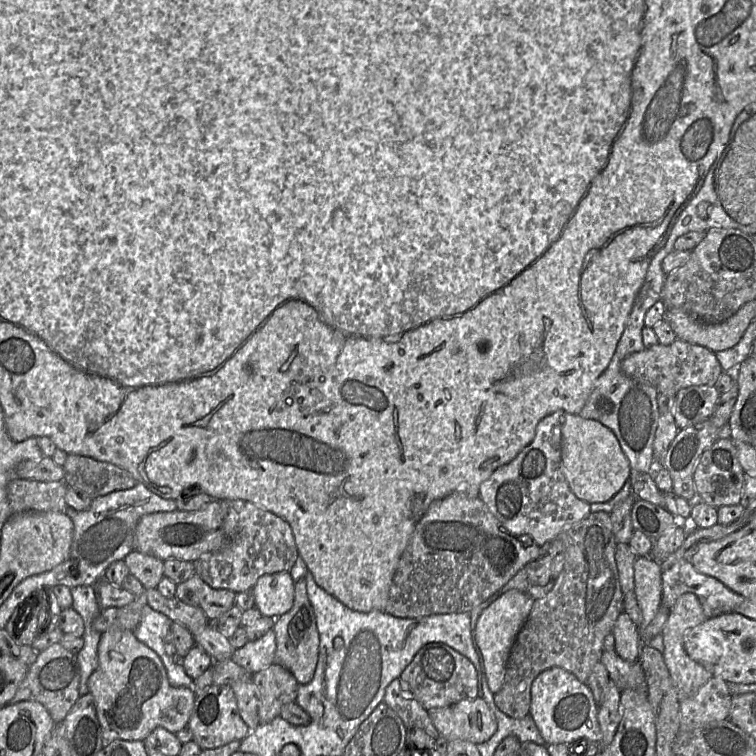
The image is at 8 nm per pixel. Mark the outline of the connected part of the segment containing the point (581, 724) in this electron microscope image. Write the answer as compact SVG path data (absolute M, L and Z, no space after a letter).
M560 667L541 672L532 682L530 715L546 745L599 742L598 705L591 689L575 675Z

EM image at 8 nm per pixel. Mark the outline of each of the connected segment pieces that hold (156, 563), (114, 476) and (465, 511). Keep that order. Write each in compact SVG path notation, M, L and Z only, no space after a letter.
M133 550L125 557L124 562L145 589L156 588L164 577L163 561L156 557Z
M69 454L62 468L64 482L85 492L92 499L131 489L137 484L128 471L86 456Z
M466 493L450 494L434 501L417 523L410 542L398 563L385 612L400 618L419 618L435 614L460 612L467 612L470 614L473 608L481 605L499 592L521 569L525 568L528 564L537 560L544 554L545 553L541 552L539 545L537 545L529 535L516 536L506 531L479 495Z

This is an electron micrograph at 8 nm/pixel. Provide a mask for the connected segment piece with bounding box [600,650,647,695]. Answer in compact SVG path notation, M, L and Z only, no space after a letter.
M603 650L600 661L619 690L634 689L647 695L646 678L639 659L626 661L620 658L615 650Z

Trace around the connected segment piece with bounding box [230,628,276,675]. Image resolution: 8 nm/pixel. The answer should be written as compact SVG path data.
M272 628L260 639L248 641L235 650L230 660L254 675L275 662L275 652L276 636Z

